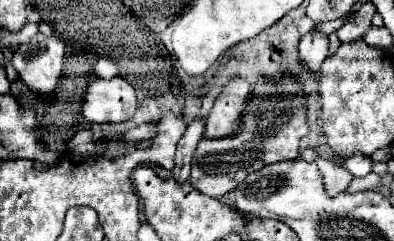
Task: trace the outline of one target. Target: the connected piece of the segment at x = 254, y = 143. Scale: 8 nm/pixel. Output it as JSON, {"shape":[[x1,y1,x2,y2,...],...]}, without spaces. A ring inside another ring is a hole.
{"shape":[[255,96,245,102,241,126,235,134,225,138,201,138,191,162,189,182,203,194,221,198,235,190,251,172,267,164,295,160,299,156,299,142,309,132,307,96]]}

